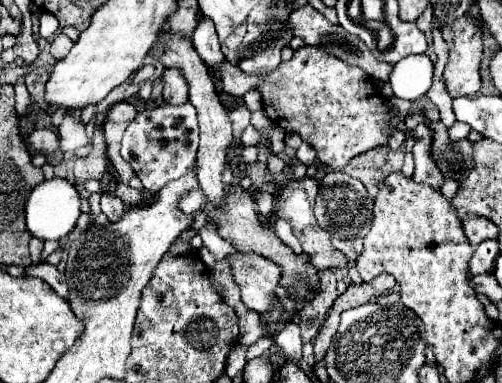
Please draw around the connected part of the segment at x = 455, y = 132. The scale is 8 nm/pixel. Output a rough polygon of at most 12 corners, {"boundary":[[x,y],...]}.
{"boundary":[[455,122],[449,128],[451,140],[467,138],[471,126]]}

